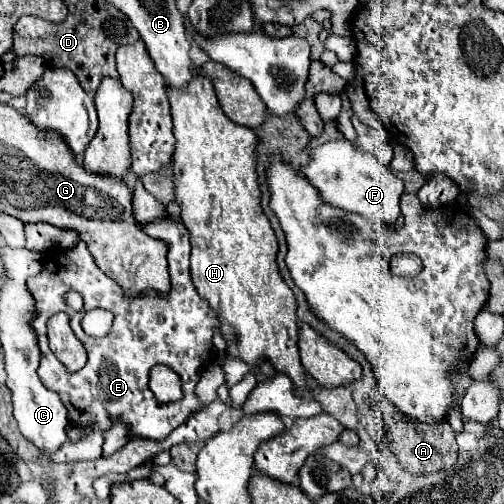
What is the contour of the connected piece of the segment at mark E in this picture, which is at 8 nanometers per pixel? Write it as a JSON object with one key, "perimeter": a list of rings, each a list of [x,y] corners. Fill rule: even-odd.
{"perimeter":[[[168,204],[168,212],[170,220],[154,220],[142,226],[146,234],[162,238],[168,244],[172,290],[166,296],[144,296],[136,300],[126,298],[122,294],[122,288],[98,270],[94,258],[90,258],[90,252],[86,250],[86,246],[82,246],[82,242],[76,242],[76,246],[72,248],[46,252],[44,270],[38,276],[28,278],[30,292],[34,294],[40,308],[36,334],[42,350],[42,362],[38,374],[46,386],[58,392],[60,400],[66,406],[72,404],[80,412],[70,416],[72,424],[106,430],[110,418],[122,418],[126,424],[130,424],[132,436],[163,440],[191,414],[202,408],[195,394],[195,386],[200,378],[200,370],[211,360],[212,336],[218,332],[220,322],[210,304],[196,292],[192,284],[190,240],[186,228],[182,226],[182,220],[178,218],[178,206]],[[68,290],[78,290],[84,294],[84,308],[80,312],[64,304],[62,294]],[[94,308],[104,308],[114,314],[112,328],[102,338],[84,336],[84,330],[80,326],[84,312]],[[56,312],[66,312],[70,316],[70,326],[88,352],[88,362],[78,372],[68,372],[66,366],[60,364],[48,348],[46,322]],[[206,356],[210,356],[210,359],[207,360]],[[156,364],[172,366],[172,370],[182,378],[182,400],[168,404],[160,404],[154,400],[154,394],[148,388],[148,378],[152,366]]]}

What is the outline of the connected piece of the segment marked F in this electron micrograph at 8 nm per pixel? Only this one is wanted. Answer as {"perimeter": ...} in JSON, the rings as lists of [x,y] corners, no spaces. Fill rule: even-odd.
{"perimeter":[[[357,116],[352,118],[352,122],[357,134],[356,142],[338,138],[316,146],[310,152],[310,162],[300,166],[300,174],[318,190],[326,204],[362,214],[370,220],[382,220],[392,226],[400,216],[400,194],[404,192],[404,184],[390,172],[388,166],[378,162],[373,140],[376,131],[363,124]]]}

